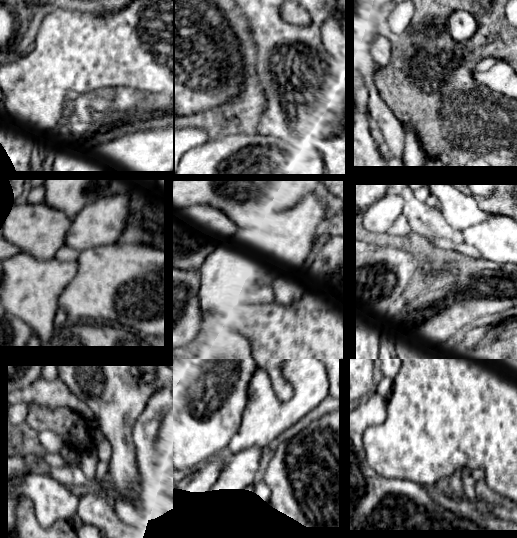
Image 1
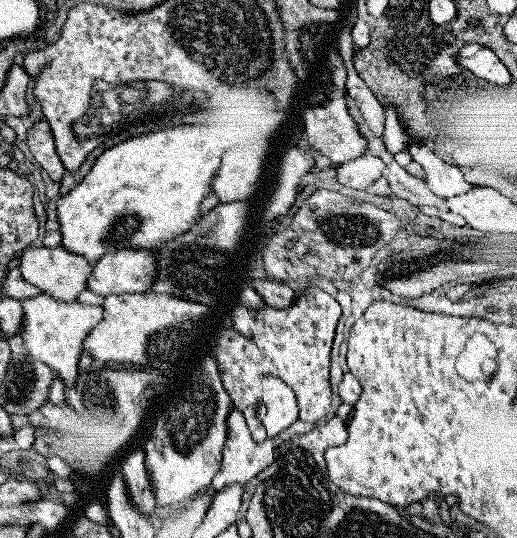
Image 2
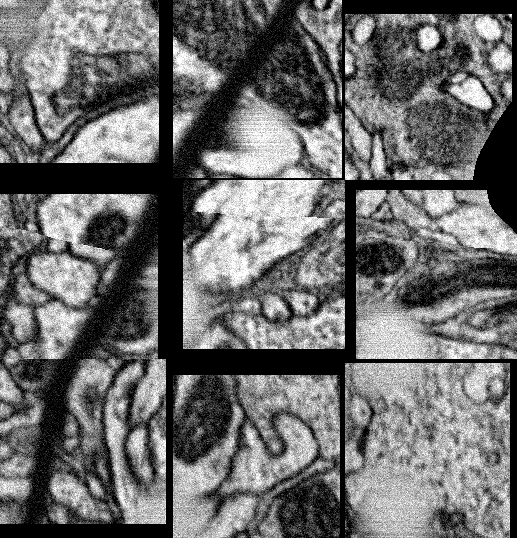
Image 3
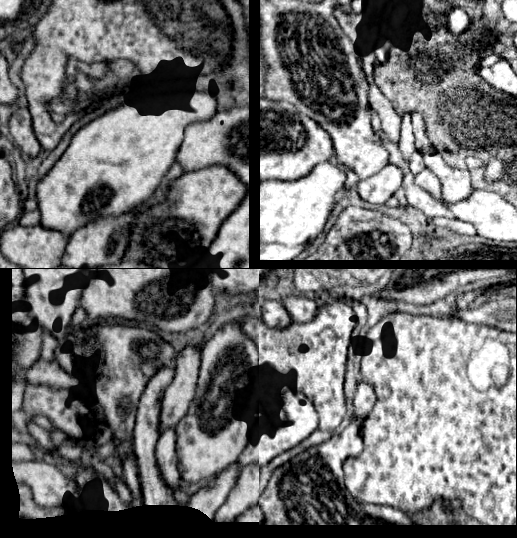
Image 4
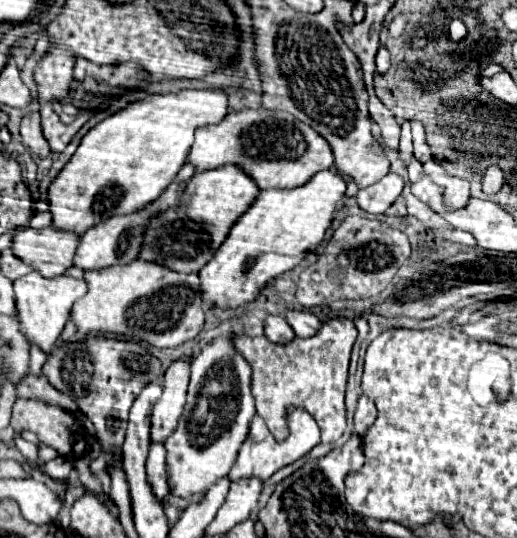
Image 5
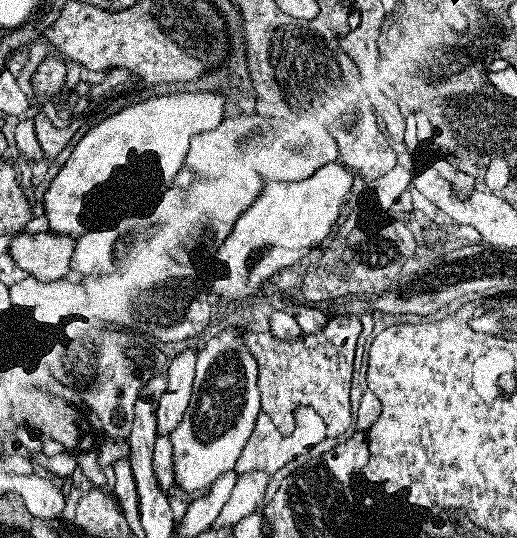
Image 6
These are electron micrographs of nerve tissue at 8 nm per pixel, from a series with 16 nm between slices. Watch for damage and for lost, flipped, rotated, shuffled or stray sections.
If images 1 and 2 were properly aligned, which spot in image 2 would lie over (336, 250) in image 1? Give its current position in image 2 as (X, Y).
(325, 201)

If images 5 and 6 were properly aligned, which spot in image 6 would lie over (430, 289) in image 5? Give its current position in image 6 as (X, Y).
(435, 284)

